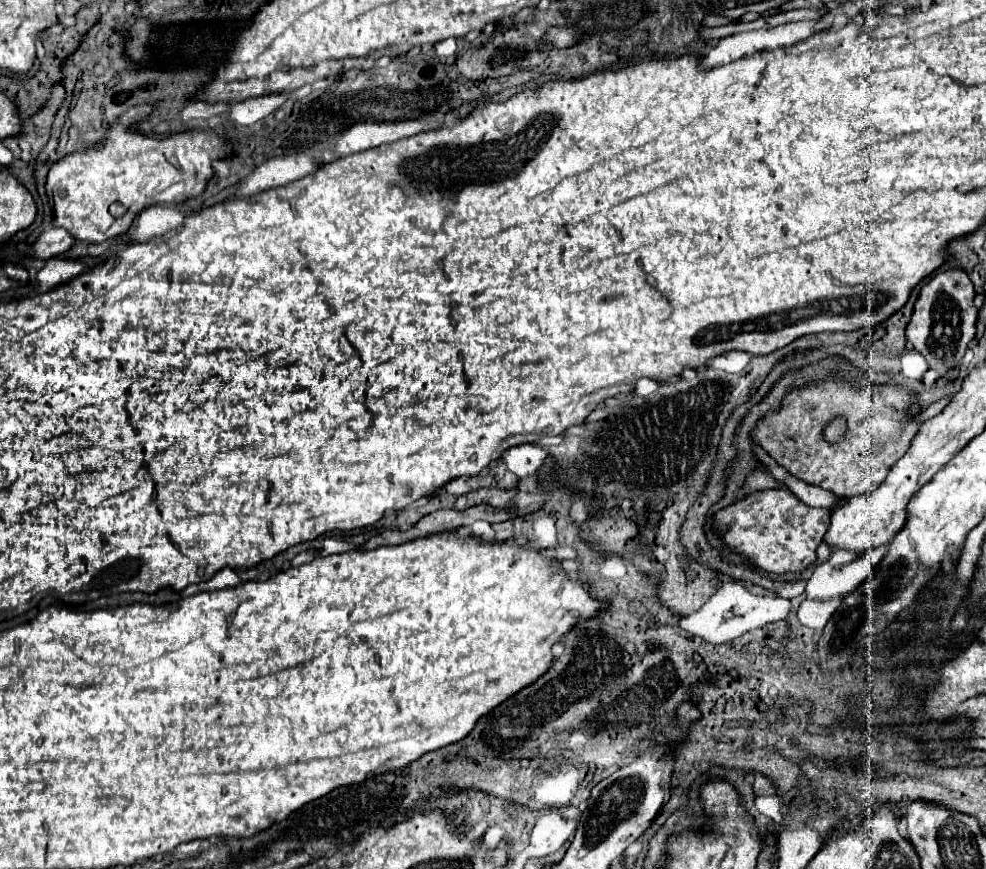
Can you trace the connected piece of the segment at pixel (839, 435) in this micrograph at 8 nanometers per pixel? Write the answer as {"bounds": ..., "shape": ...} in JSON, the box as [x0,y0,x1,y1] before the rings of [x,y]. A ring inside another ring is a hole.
{"bounds":[824,415,846,443],"shape":[[[838,415],[838,419],[830,419],[830,423],[826,423],[824,435],[832,443],[840,443],[846,435],[846,419],[842,419],[842,415]]]}

